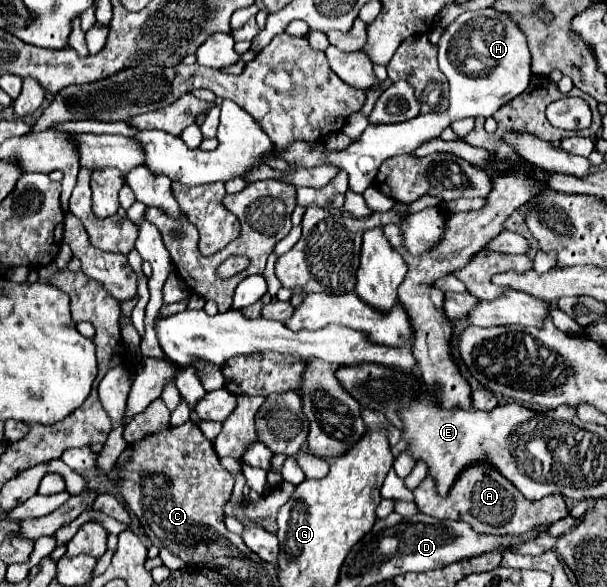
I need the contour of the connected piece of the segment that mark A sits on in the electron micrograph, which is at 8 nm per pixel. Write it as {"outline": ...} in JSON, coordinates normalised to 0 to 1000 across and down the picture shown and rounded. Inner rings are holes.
{"outline":[[[783,789],[763,799],[763,806],[756,806],[736,843],[720,840],[717,819],[707,809],[690,830],[680,833],[680,847],[690,871],[700,877],[720,884],[763,884],[783,905],[815,911],[865,908],[868,901],[875,901],[875,894],[908,894],[937,877],[937,867],[924,843],[901,843],[888,853],[871,853],[848,833],[848,826],[835,813],[829,813],[806,789]]]}

